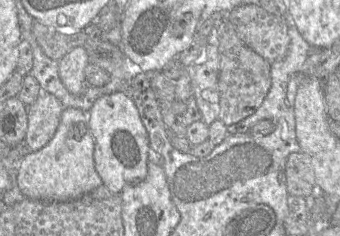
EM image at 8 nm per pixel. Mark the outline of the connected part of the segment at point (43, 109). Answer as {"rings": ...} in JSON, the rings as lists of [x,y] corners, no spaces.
{"rings":[[[41,90],[35,102],[28,106],[25,143],[30,150],[40,150],[53,138],[63,110],[63,104],[53,94]]]}

